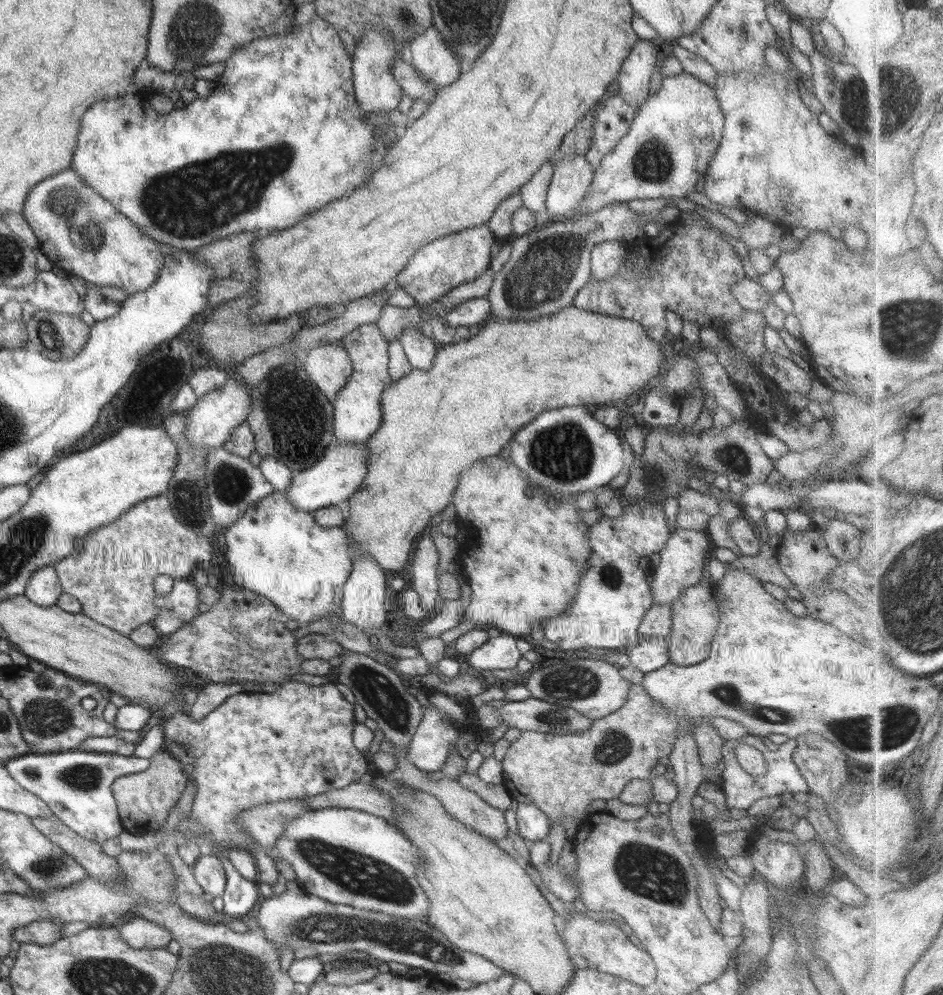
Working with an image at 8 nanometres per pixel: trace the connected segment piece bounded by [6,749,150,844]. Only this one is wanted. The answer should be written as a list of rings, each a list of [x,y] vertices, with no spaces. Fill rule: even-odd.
[[[67,750],[55,753],[28,753],[10,759],[7,768],[28,792],[40,797],[66,827],[86,840],[103,844],[123,832],[111,784],[120,777],[144,773],[150,759],[114,753]]]

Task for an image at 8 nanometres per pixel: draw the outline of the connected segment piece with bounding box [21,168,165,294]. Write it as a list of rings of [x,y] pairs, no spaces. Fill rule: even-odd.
[[[71,168],[36,184],[21,214],[39,240],[40,250],[49,260],[68,274],[84,279],[86,283],[121,288],[125,293],[134,294],[151,287],[163,267],[165,256],[158,249],[160,244],[144,234],[126,215],[121,215],[112,203],[89,187]]]

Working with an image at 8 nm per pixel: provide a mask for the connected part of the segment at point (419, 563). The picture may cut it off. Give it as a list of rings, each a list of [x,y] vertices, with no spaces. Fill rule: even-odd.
[[[428,531],[418,544],[416,554],[412,557],[412,588],[420,596],[421,607],[427,612],[432,612],[436,606],[437,599],[440,598],[438,592],[438,578],[436,576],[436,566],[439,563],[438,551],[434,540]]]

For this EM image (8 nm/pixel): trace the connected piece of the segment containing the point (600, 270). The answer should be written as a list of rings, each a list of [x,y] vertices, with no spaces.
[[[617,240],[596,243],[594,248],[591,248],[588,262],[593,276],[601,281],[613,277],[625,257],[627,245]]]

